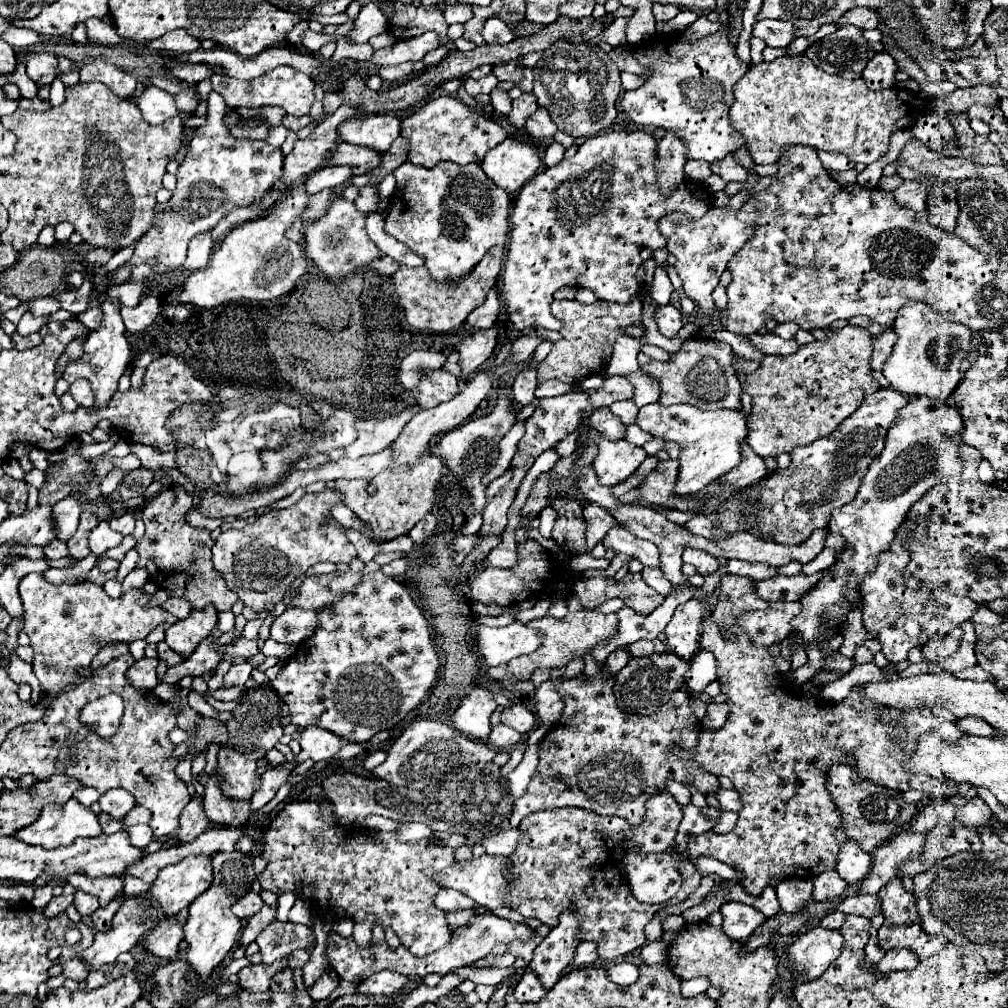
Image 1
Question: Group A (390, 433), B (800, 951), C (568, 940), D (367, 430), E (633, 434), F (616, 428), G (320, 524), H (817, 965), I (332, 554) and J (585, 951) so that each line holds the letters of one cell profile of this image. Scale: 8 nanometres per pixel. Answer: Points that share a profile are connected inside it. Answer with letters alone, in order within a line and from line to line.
A D
B H
C
E
F
G I
J

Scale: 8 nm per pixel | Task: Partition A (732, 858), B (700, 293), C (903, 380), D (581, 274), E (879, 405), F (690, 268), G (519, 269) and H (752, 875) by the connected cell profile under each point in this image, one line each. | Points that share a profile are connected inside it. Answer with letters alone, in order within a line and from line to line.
A H
B F
C
D G
E

